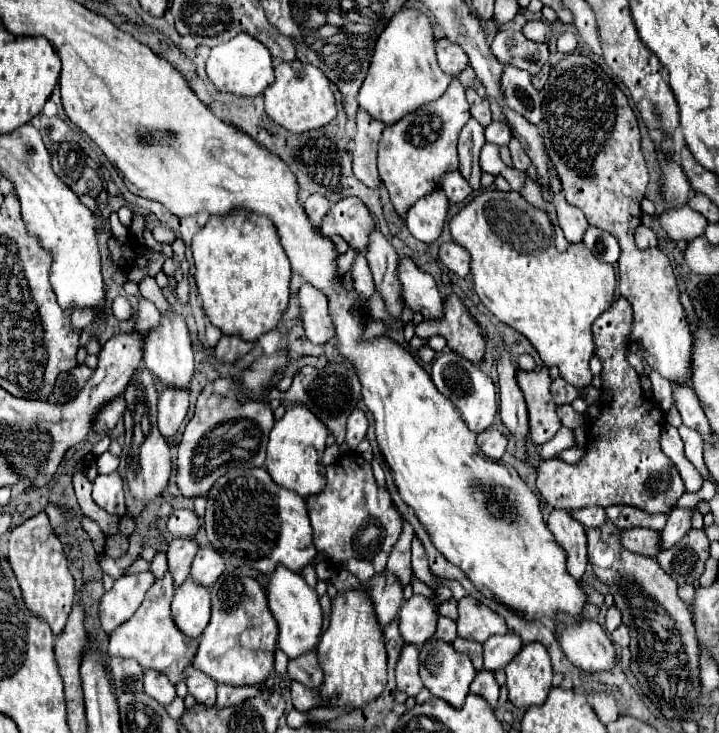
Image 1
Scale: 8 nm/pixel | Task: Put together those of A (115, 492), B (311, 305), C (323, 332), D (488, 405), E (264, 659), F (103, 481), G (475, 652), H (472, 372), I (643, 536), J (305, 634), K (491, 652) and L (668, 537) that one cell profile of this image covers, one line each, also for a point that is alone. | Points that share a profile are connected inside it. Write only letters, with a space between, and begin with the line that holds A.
A F
B C
D H
E
G
I
J
K
L

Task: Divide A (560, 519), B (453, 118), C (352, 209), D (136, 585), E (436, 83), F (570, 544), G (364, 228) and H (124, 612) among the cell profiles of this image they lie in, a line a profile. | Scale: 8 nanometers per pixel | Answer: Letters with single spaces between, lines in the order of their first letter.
A F
B
C G
D H
E

